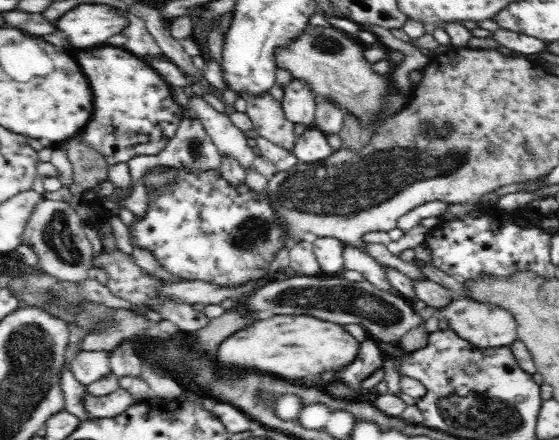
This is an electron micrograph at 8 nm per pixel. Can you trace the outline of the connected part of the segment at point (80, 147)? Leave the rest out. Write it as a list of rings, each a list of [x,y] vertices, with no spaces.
[[[81,139],[69,141],[65,145],[67,157],[72,163],[74,181],[68,188],[73,196],[80,197],[97,183],[105,180],[108,164],[106,159],[94,149],[91,149]]]

